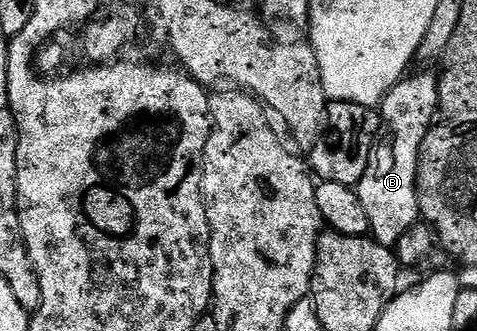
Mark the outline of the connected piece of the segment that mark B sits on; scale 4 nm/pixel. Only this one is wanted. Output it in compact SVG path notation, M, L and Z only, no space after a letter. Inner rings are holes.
M422 69L419 75L407 74L383 97L380 104L380 130L375 142L368 169L364 169L364 177L357 185L357 193L364 205L364 213L368 213L370 235L381 247L397 248L400 237L408 233L420 221L418 210L418 158L420 149L426 140L426 134L438 111L438 75L433 70Z

